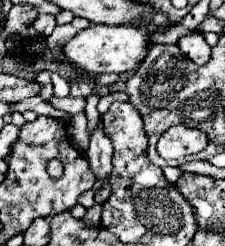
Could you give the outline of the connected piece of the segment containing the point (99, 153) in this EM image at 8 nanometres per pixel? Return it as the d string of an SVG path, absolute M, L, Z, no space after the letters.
M101 127L91 135L91 147L87 149L87 159L89 167L95 173L95 177L101 179L101 189L95 191L95 203L103 205L105 199L109 199L109 171L113 169L111 165L111 155L113 155L113 145L109 143L109 137L103 133Z

